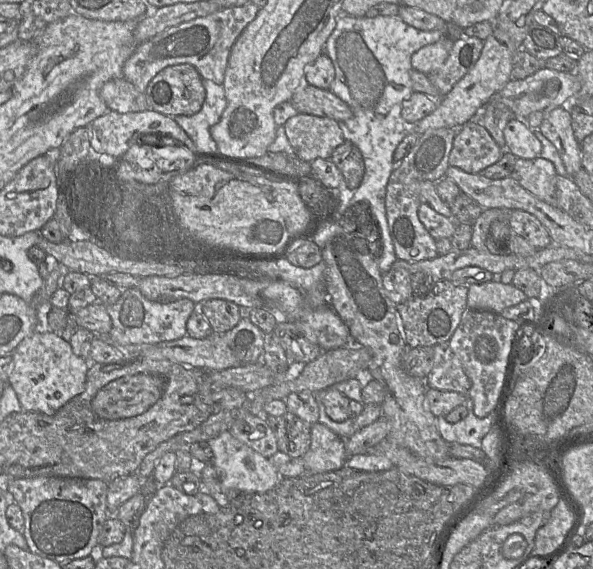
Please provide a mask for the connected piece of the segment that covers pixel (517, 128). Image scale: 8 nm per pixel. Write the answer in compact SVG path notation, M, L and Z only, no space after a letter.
M511 119L504 128L506 148L518 158L540 157L542 144L535 134L521 121Z

